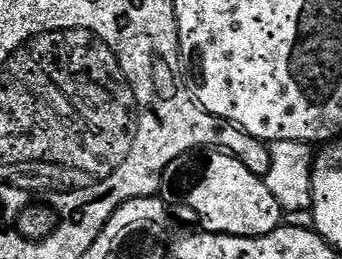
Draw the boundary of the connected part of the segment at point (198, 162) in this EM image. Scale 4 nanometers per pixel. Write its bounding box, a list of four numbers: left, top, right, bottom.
[184,149,282,239]

